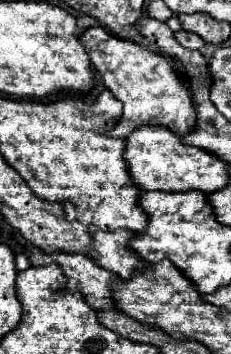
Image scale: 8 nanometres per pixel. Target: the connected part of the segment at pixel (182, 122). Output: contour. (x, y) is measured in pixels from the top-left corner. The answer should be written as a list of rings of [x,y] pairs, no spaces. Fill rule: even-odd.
[[[103,26],[87,28],[81,36],[81,44],[107,90],[111,90],[113,96],[125,104],[123,116],[109,136],[127,138],[139,126],[165,126],[179,136],[185,136],[193,130],[197,112],[183,62],[159,52],[151,52],[149,48],[131,40],[121,40],[109,34]]]

